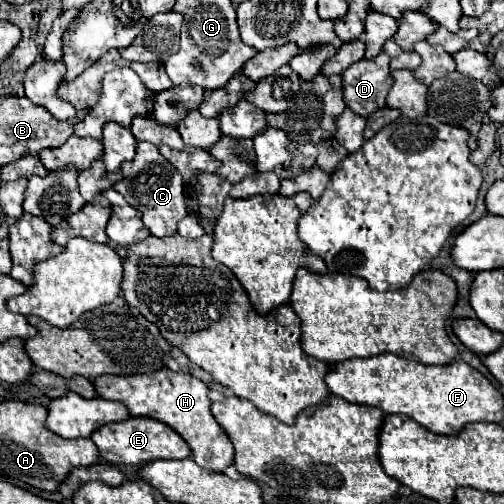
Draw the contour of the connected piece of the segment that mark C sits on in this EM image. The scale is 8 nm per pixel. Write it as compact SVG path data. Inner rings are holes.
M140 142L136 148L136 156L130 162L122 164L124 180L114 184L114 190L120 192L128 204L142 212L142 222L154 236L174 236L178 232L178 222L186 216L184 204L184 182L182 176L164 160L158 152L158 146Z

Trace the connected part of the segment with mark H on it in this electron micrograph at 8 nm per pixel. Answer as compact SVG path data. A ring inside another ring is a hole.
M164 368L152 374L100 376L94 380L94 384L100 398L122 402L130 416L148 416L174 428L188 442L192 458L200 468L222 474L226 466L234 464L234 446L226 432L216 424L212 416L212 400L208 398L208 386L200 378Z

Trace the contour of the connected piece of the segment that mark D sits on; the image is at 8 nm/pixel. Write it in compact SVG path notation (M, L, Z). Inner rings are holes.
M380 52L372 60L360 60L342 72L344 102L358 116L370 116L386 106L386 94L392 86L390 60Z

